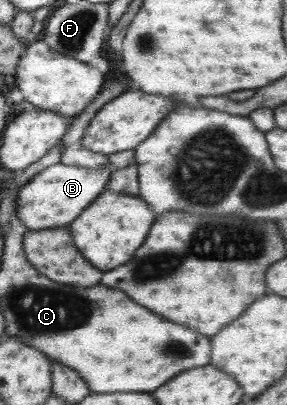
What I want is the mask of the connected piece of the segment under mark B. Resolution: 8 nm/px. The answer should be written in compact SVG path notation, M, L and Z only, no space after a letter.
M60 163L40 171L18 195L18 215L29 230L54 229L73 224L106 189L112 168L82 168Z

